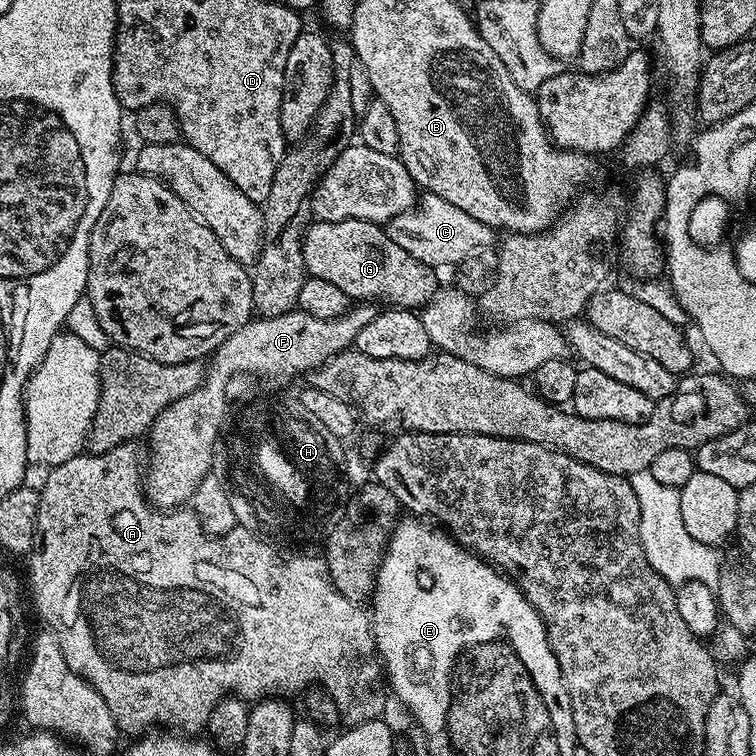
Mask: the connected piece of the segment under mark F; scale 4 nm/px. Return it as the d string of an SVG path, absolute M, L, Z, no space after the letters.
M356 302L345 310L338 318L314 318L314 314L306 314L299 310L283 312L277 316L260 316L248 321L222 346L218 346L210 357L204 373L204 380L198 386L198 390L190 390L178 402L166 406L162 414L153 422L150 429L152 436L152 453L146 456L146 471L142 476L142 491L149 504L161 510L176 510L187 505L192 499L194 490L198 490L198 482L206 478L212 471L212 459L216 454L218 441L222 436L220 427L224 424L224 415L228 412L228 383L232 376L239 372L245 372L248 376L265 376L268 380L292 380L295 376L303 377L313 368L322 366L334 354L349 351L355 345L358 333L366 327L369 322L374 322L378 308L372 302Z

